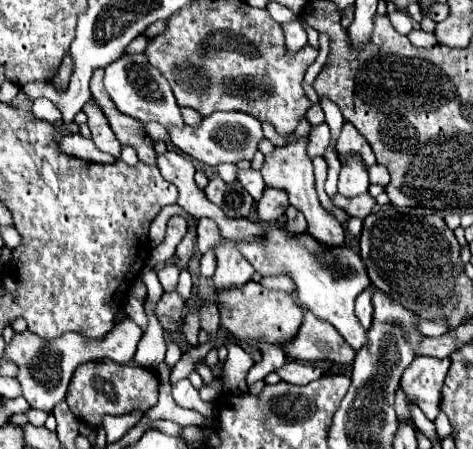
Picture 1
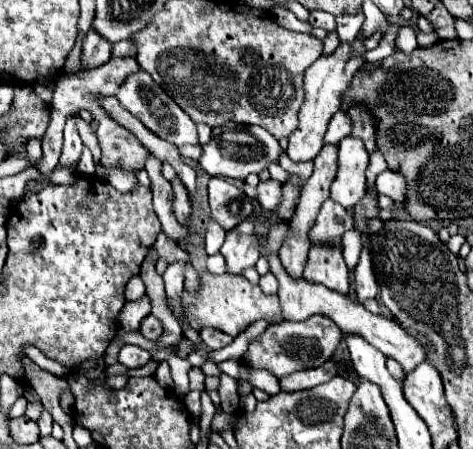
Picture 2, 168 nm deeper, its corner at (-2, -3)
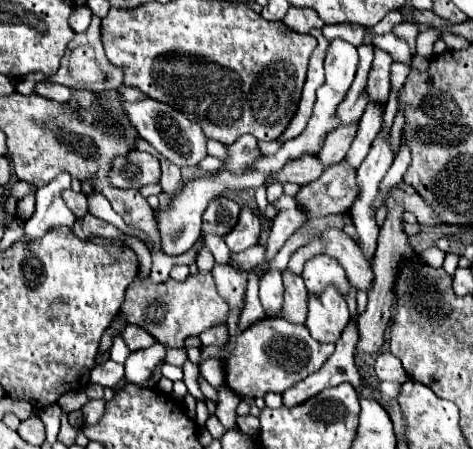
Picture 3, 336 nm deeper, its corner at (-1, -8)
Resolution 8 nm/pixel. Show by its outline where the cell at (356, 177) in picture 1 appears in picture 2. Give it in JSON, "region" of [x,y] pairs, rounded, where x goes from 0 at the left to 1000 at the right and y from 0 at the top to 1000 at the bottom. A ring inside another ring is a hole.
{"region":[[[734,305],[717,318],[717,376],[700,412],[700,443],[708,443],[729,465],[772,434],[772,376],[780,367],[780,341],[763,310]]]}

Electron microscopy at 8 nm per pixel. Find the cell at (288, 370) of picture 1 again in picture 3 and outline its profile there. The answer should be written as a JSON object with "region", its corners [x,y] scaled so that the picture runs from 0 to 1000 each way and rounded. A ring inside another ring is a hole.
{"region":[[[740,717],[732,726],[732,735],[723,739],[723,748],[715,753],[710,780],[689,802],[689,811],[672,829],[634,846],[630,855],[622,855],[617,864],[609,864],[596,878],[600,904],[626,904],[626,900],[668,882],[677,869],[698,864],[698,860],[715,860],[719,851],[740,851],[748,864],[761,860],[761,869],[765,869],[765,842],[761,842],[757,820],[748,811],[753,766],[757,766],[757,735],[753,735],[753,722]]]}

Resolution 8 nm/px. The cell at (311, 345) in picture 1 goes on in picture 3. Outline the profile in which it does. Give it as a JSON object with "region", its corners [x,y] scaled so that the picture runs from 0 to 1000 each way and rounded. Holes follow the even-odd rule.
{"region":[[[558,708],[503,748],[499,780],[482,802],[478,855],[503,882],[545,886],[562,873],[596,878],[622,851],[677,824],[702,784],[706,766],[664,757],[643,722],[617,722],[600,708]]]}

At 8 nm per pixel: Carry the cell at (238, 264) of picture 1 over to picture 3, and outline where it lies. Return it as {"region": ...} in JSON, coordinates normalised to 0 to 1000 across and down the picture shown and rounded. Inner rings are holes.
{"region":[[[516,463],[495,512],[474,526],[474,539],[486,552],[486,561],[499,566],[499,561],[516,561],[520,552],[545,543],[545,530],[550,530],[550,490],[541,477]]]}

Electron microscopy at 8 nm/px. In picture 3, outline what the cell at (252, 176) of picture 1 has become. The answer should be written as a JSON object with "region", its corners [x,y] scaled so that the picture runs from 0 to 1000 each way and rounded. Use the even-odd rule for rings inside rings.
{"region":[[[596,432],[579,454],[584,463],[584,481],[575,490],[575,517],[571,517],[571,530],[567,530],[567,570],[562,579],[545,592],[545,601],[558,601],[562,588],[584,570],[584,561],[600,548],[600,539],[643,499],[638,490],[638,472],[630,472],[630,454],[617,437],[605,437]]]}

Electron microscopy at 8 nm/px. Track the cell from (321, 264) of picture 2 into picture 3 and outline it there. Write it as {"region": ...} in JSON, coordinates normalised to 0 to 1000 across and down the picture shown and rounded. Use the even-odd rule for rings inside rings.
{"region":[[[706,633],[689,637],[677,655],[651,655],[647,726],[668,757],[710,762],[740,717],[740,695],[727,659]]]}

